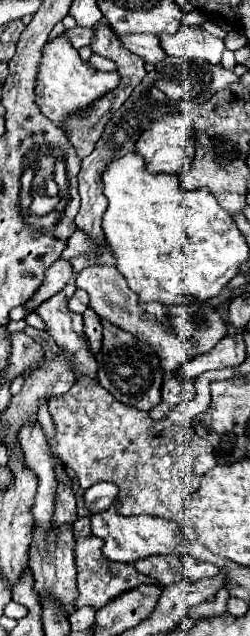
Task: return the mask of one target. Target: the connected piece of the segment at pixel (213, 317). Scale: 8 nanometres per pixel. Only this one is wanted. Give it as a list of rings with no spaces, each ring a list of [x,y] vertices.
[[[95,265],[83,269],[77,275],[77,287],[89,293],[91,297],[89,307],[101,319],[113,323],[115,327],[147,343],[157,353],[161,369],[165,373],[177,373],[179,367],[183,367],[183,363],[211,351],[217,339],[223,339],[227,335],[227,323],[223,315],[209,305],[173,305],[173,307],[167,307],[163,303],[139,305],[137,295],[127,287],[123,275],[119,275],[119,271],[109,265]]]

